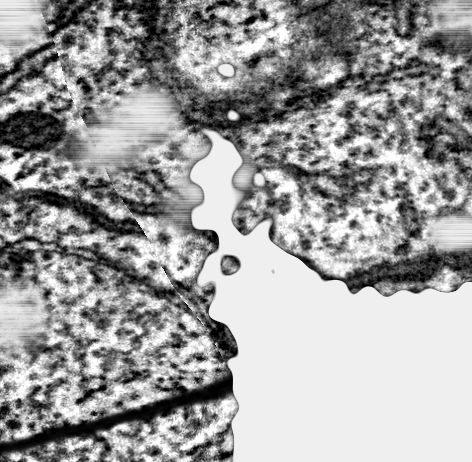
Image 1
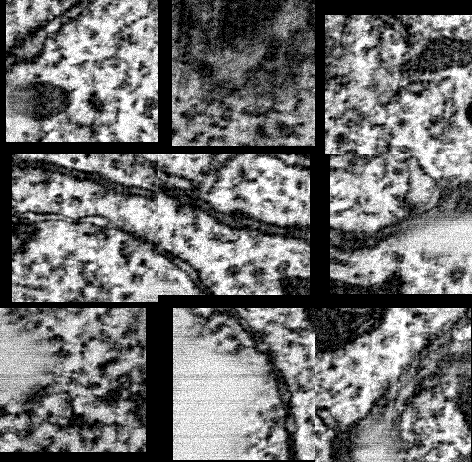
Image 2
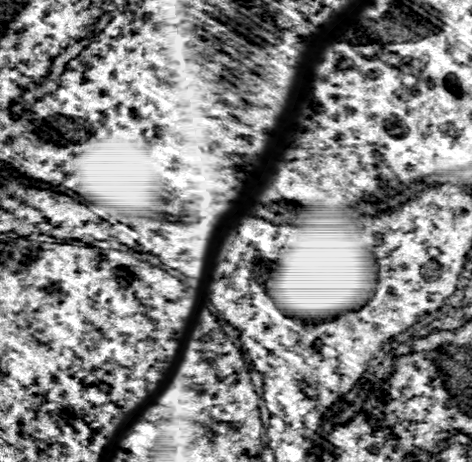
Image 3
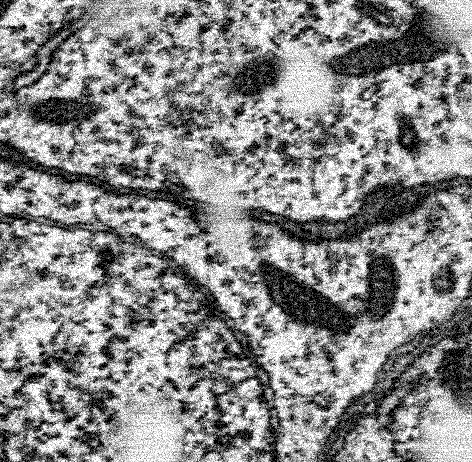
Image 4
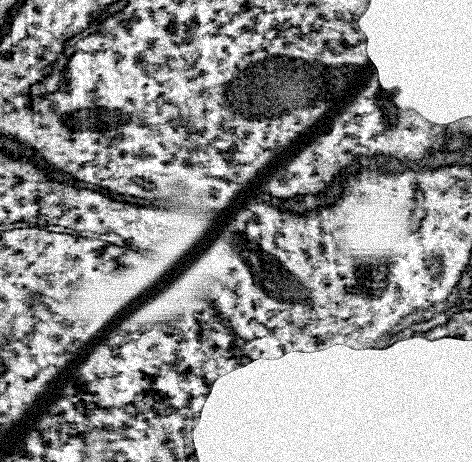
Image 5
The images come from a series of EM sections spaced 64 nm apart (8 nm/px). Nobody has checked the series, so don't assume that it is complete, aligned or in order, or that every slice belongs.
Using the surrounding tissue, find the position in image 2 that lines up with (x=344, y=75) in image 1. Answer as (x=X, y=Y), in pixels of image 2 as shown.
(x=355, y=86)

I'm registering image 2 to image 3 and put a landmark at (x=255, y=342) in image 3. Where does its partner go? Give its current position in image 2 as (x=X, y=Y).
(x=287, y=357)

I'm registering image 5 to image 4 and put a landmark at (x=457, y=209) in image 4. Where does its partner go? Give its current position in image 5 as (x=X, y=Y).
(x=445, y=198)

